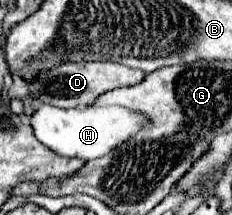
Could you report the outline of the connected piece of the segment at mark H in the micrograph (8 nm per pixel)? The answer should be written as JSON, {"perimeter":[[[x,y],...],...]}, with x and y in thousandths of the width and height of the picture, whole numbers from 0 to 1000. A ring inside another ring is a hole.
{"perimeter":[[[172,493],[129,540],[129,586],[155,623],[155,642],[224,707],[284,726],[284,735],[345,735],[345,744],[405,744],[448,716],[466,716],[483,688],[578,633],[621,549],[595,530],[569,530],[560,512],[526,493],[457,493],[457,502],[405,502],[405,493],[336,493],[336,502],[241,502],[241,493]]]}

